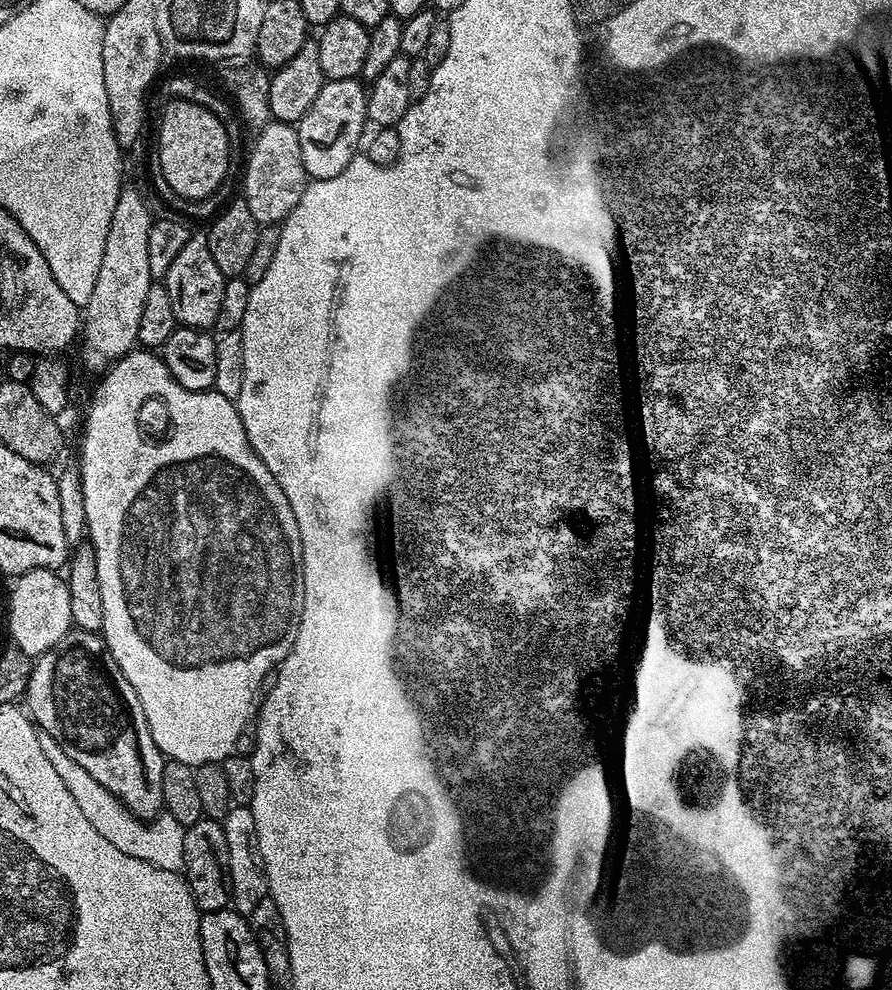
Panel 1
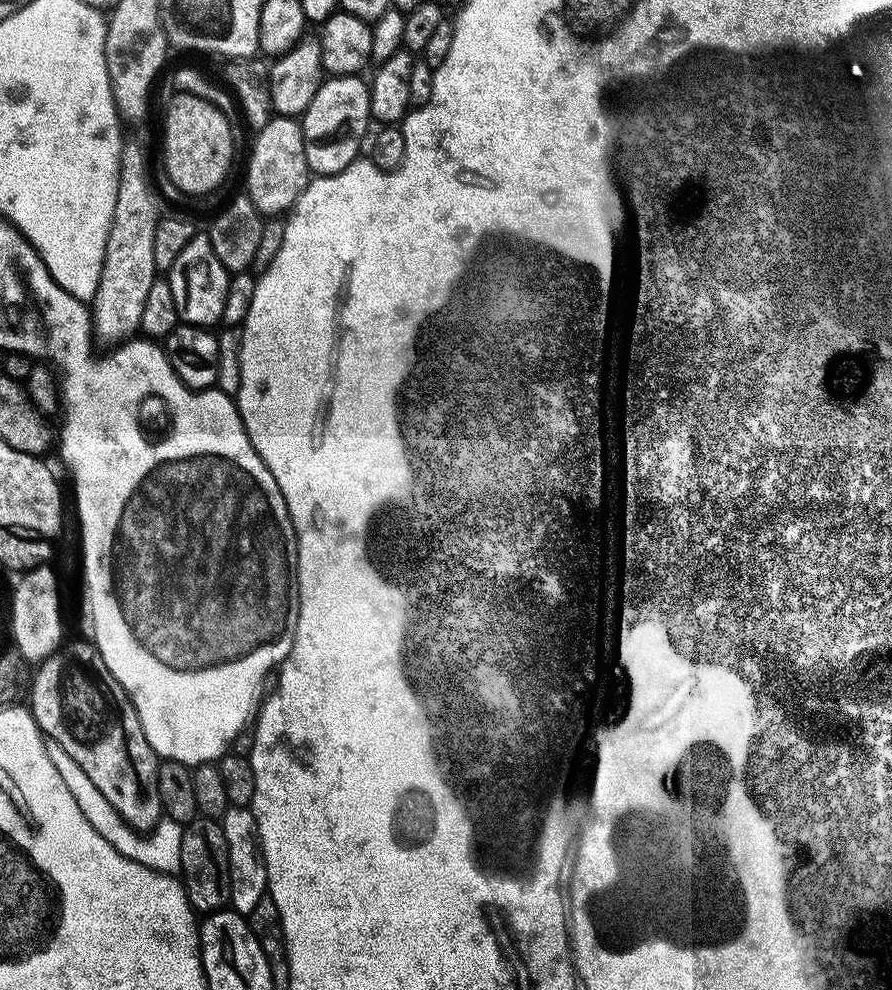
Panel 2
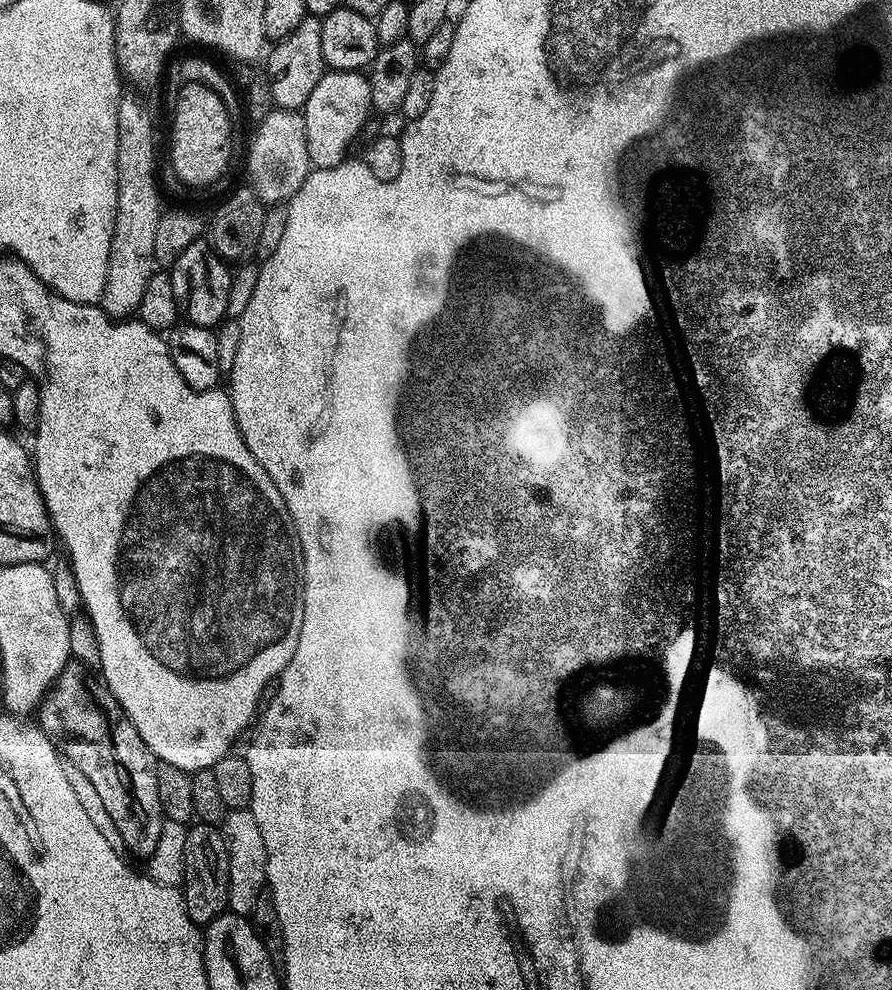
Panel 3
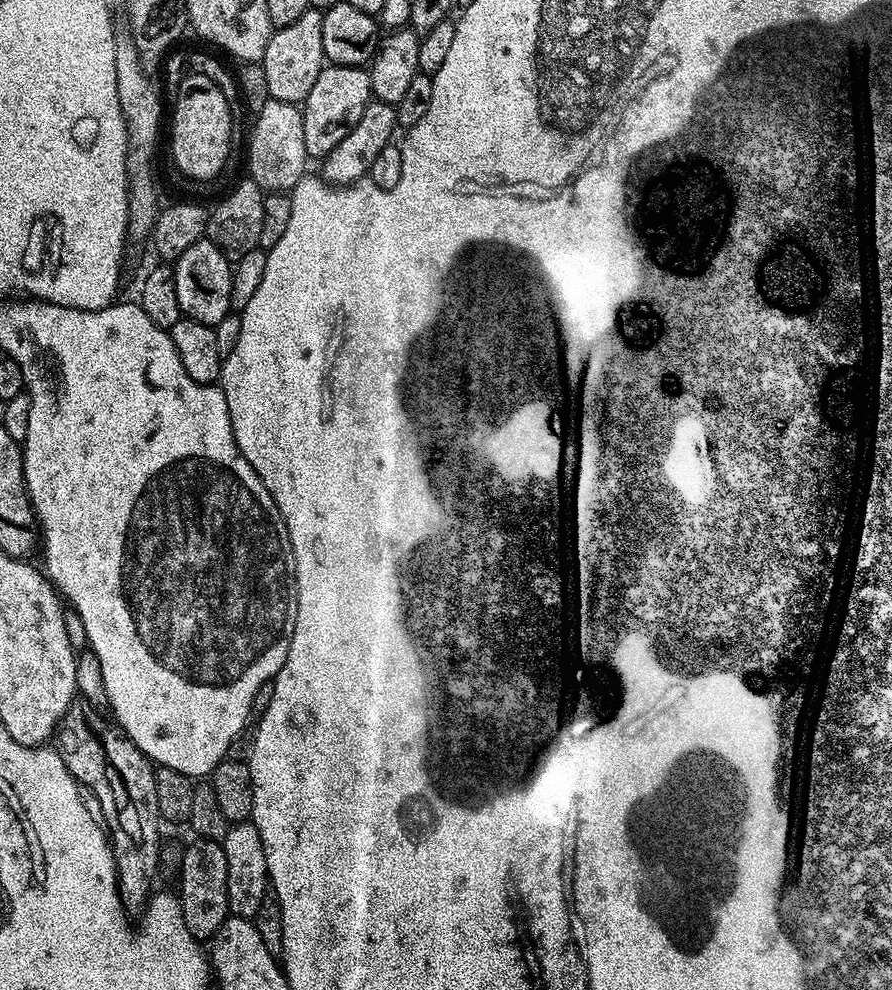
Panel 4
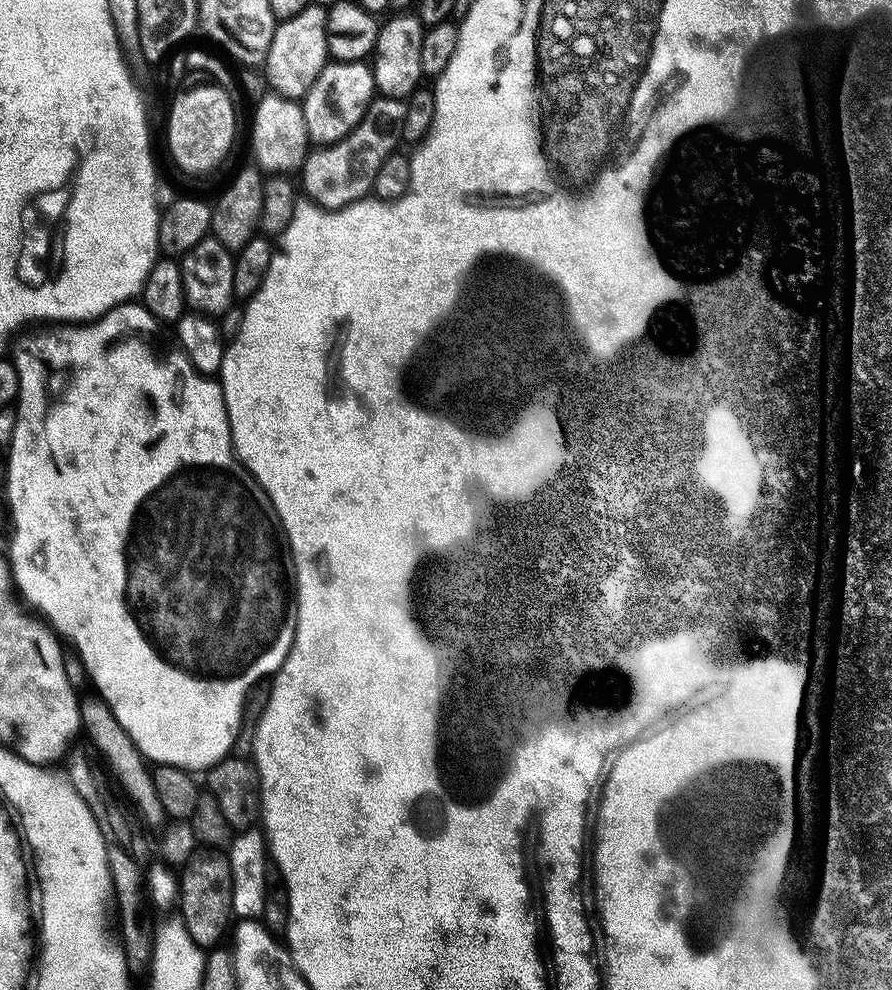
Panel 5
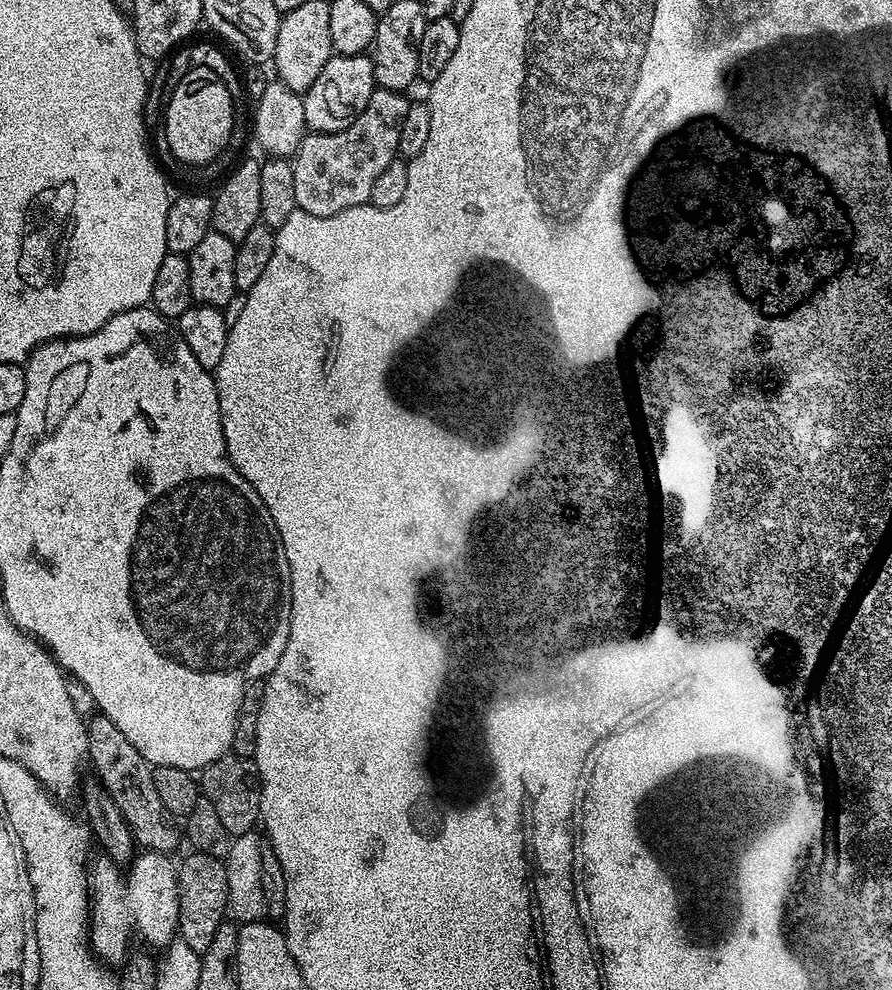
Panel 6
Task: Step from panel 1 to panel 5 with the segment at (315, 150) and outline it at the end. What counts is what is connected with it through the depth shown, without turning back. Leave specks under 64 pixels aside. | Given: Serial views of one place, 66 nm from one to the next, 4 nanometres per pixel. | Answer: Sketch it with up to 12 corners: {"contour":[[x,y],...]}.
{"contour":[[329,62],[302,101],[309,141],[346,138],[376,95],[367,63]]}

